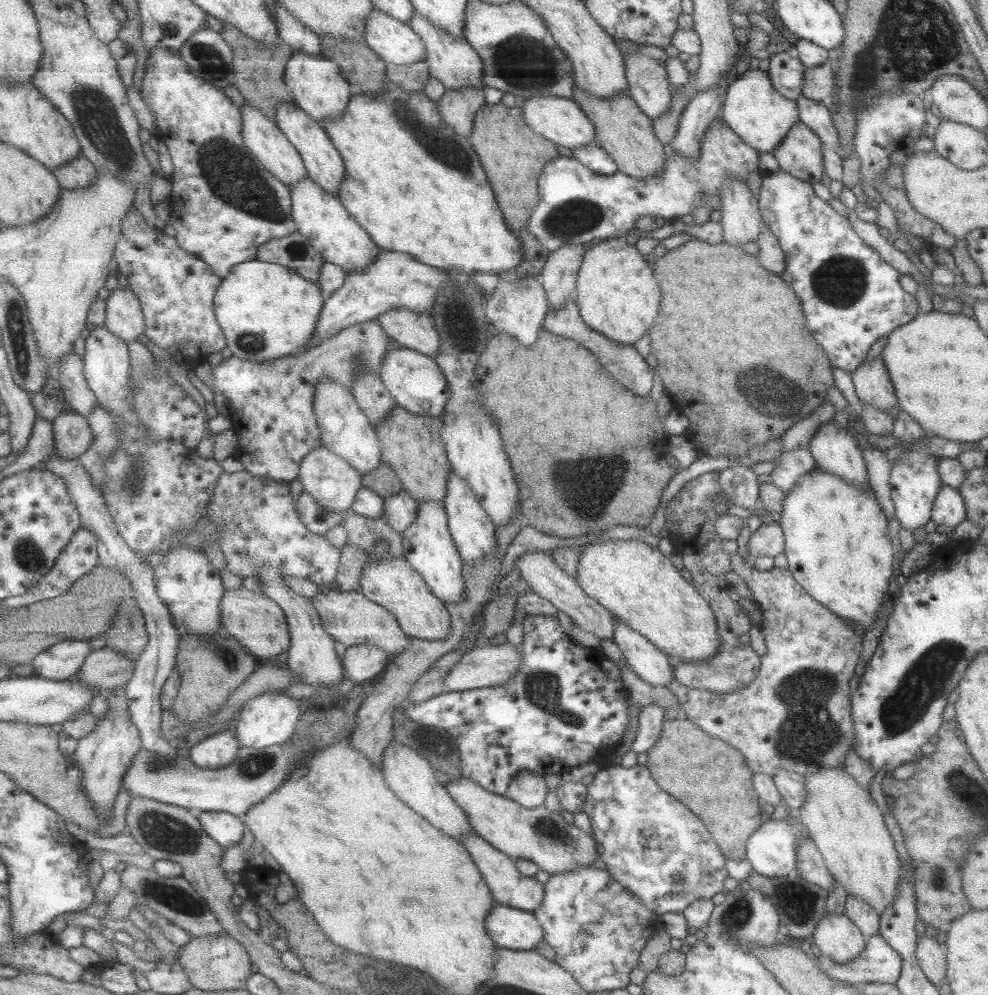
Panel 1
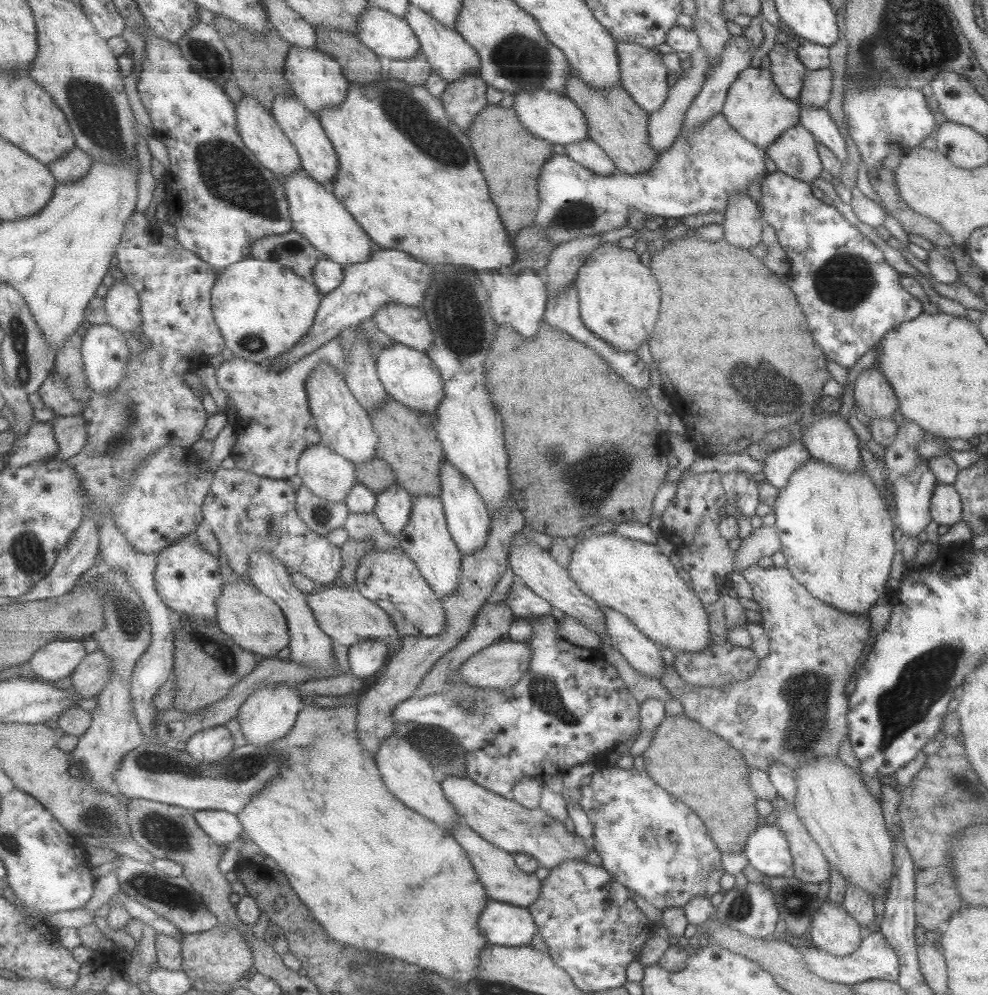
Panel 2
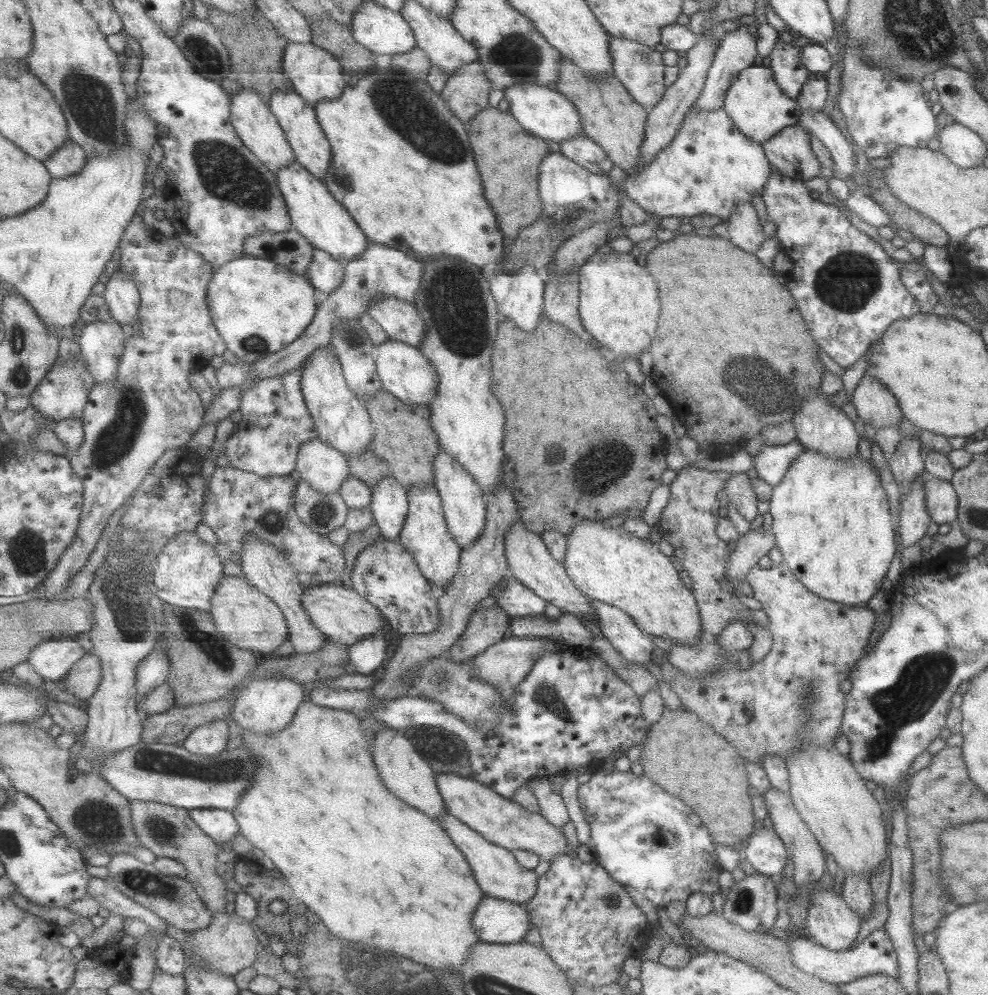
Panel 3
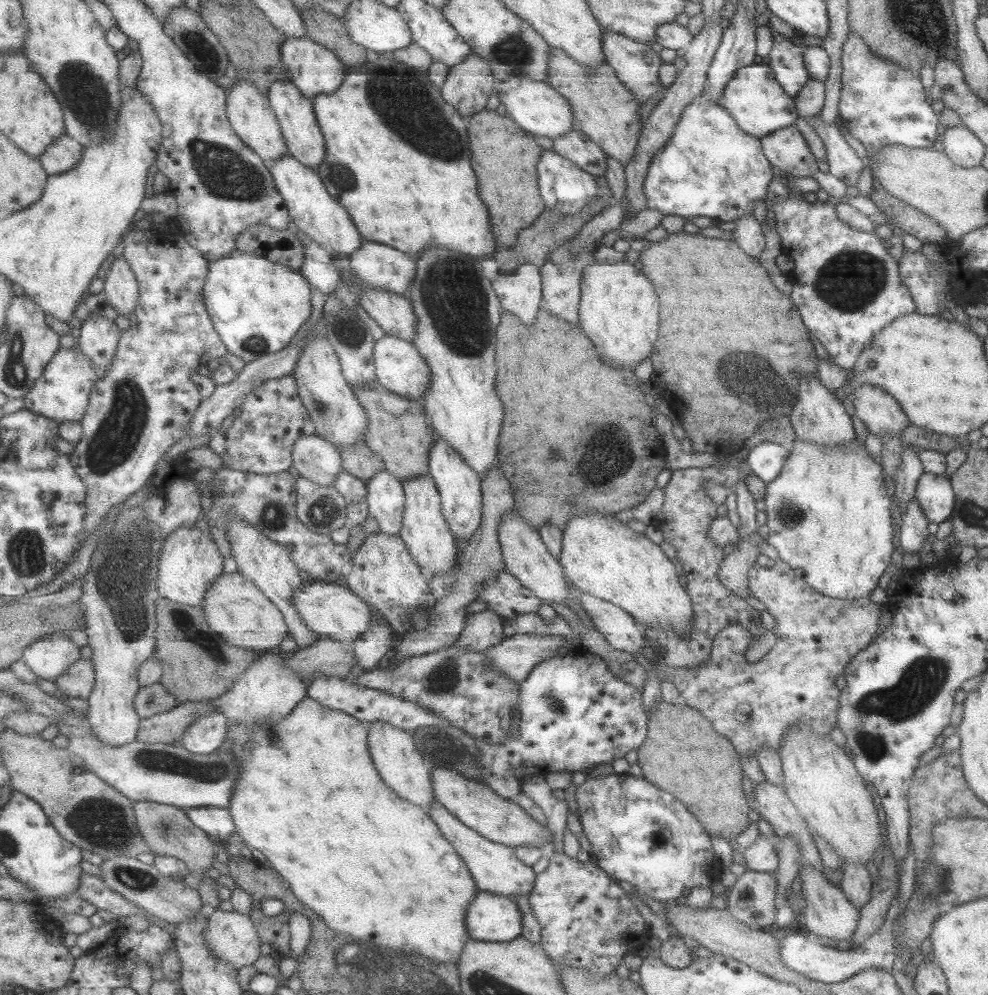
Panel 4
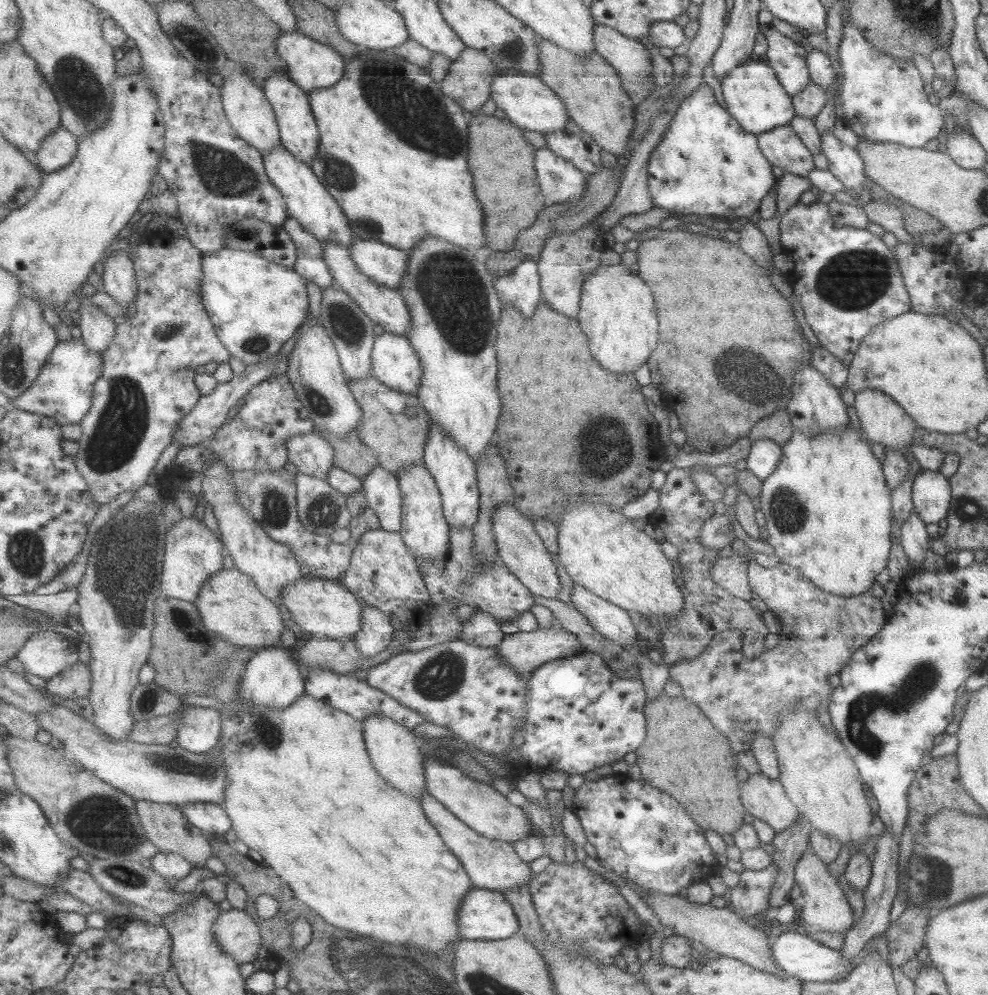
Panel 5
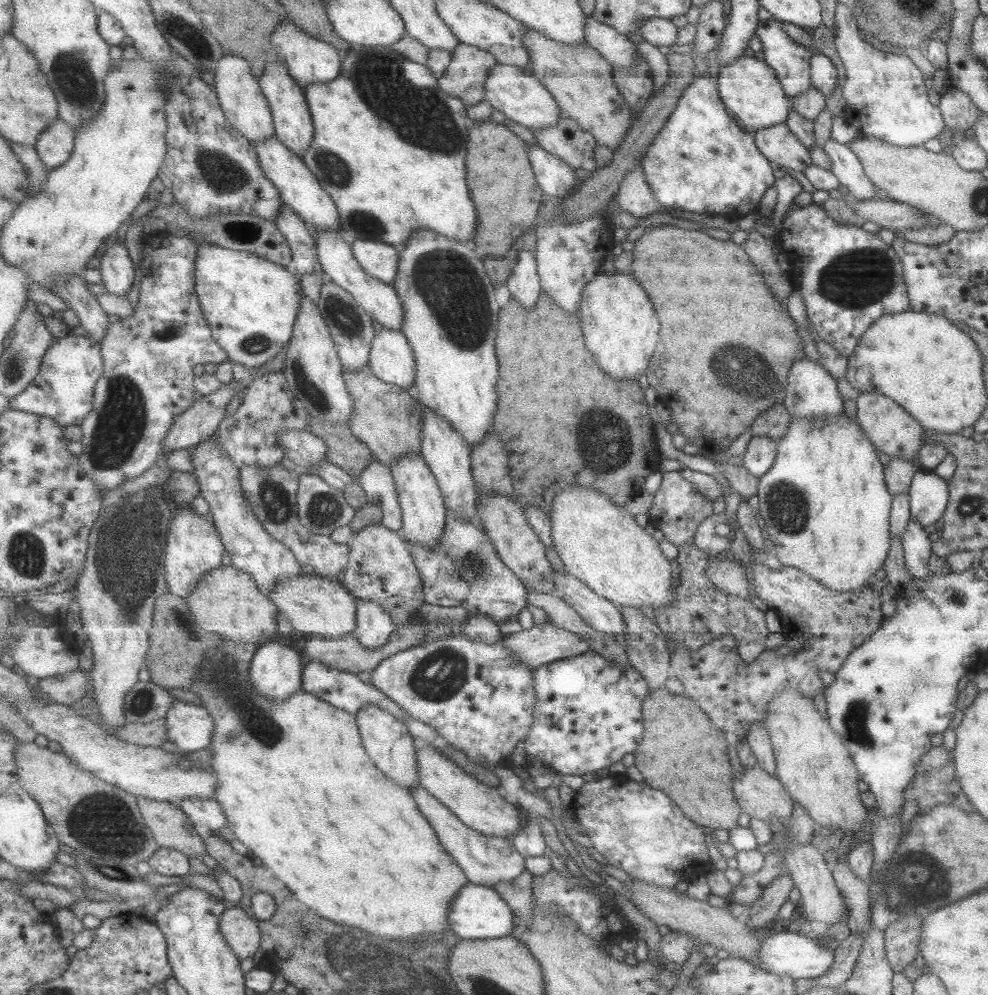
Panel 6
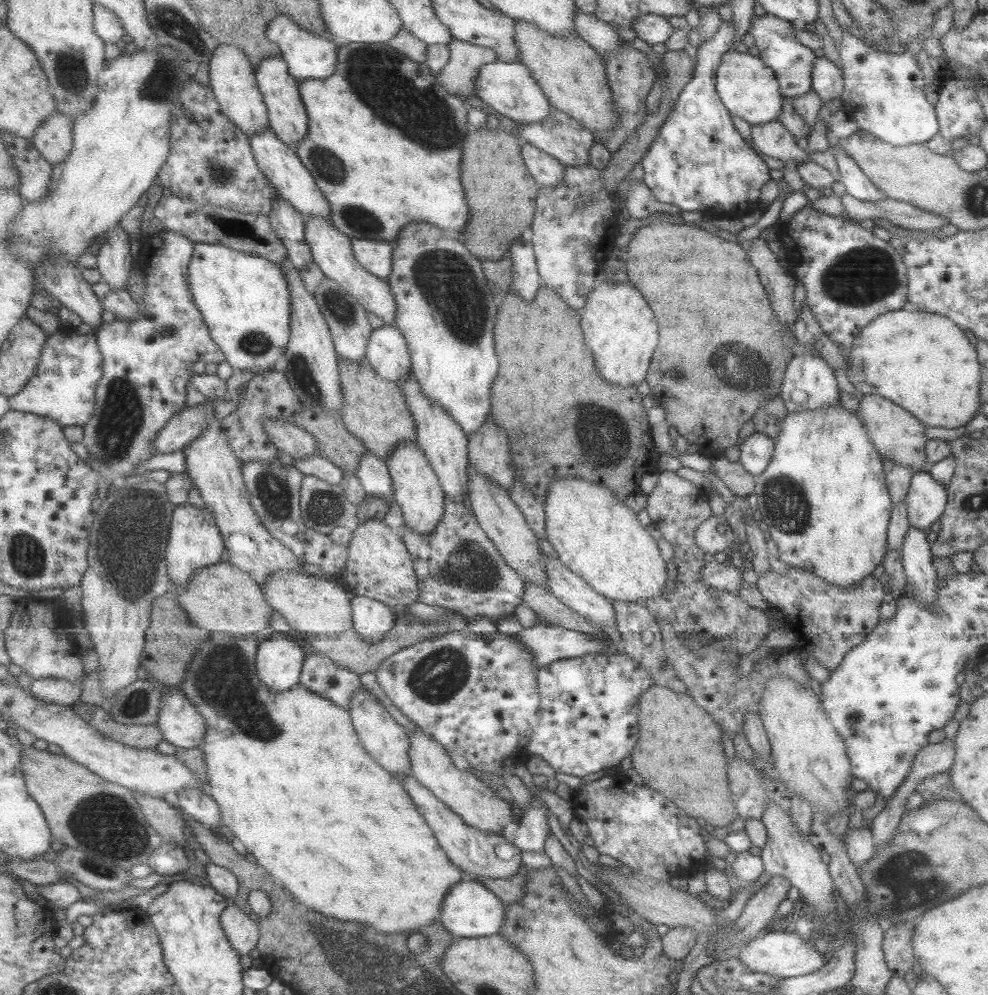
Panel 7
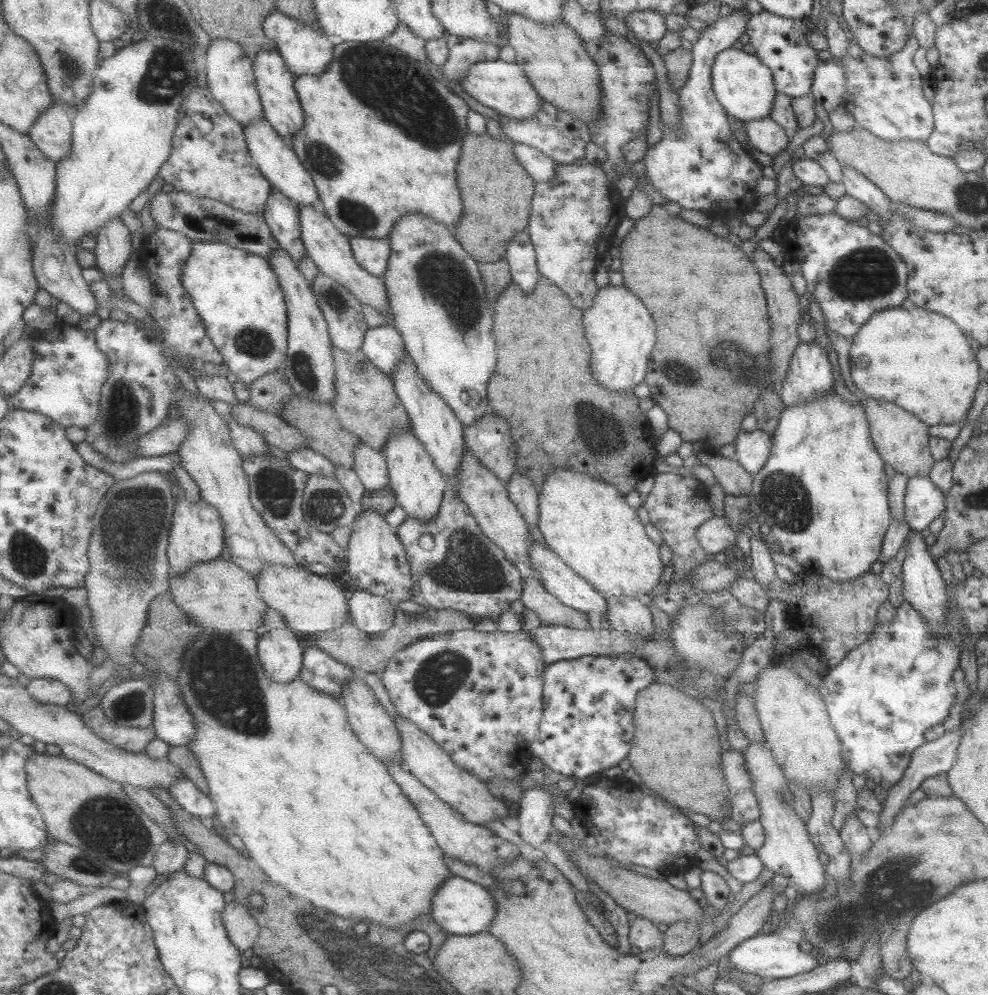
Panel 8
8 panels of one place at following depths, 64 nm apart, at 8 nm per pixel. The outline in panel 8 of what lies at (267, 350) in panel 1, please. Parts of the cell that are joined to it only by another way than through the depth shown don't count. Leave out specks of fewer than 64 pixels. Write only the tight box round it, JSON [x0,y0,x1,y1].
[183,241,288,386]

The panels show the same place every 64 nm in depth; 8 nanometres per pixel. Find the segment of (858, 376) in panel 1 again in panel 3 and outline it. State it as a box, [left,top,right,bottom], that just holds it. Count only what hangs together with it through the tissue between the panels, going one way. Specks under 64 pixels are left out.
[852,375,904,430]

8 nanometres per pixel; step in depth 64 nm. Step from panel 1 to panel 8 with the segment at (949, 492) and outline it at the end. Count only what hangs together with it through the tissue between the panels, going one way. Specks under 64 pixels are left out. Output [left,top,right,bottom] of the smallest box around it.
[904,476,944,531]

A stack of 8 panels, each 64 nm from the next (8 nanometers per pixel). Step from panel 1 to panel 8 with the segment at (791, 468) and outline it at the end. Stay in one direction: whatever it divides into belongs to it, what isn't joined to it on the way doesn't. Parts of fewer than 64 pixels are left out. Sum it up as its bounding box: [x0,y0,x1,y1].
[733,428,770,475]

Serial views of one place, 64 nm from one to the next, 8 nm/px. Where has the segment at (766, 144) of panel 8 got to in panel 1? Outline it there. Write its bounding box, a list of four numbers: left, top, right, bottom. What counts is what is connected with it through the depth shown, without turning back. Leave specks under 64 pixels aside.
[772,121,824,184]

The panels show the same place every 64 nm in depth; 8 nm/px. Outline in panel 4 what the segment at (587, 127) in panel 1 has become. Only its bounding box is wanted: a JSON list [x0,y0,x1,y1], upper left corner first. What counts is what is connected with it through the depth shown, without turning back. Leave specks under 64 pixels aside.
[495,74,577,140]

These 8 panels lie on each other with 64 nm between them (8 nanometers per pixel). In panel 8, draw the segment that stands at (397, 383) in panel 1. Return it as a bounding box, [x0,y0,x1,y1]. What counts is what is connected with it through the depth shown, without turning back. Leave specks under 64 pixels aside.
[361,324,407,376]

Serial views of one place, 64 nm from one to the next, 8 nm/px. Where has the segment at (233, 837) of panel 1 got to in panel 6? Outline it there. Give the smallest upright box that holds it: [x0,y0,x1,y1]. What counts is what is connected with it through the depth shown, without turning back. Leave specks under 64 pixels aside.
[178,797,229,833]

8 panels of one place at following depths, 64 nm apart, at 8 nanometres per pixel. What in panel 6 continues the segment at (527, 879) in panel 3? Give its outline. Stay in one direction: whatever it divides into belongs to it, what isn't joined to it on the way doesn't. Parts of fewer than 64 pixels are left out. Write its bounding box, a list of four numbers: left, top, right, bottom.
[410,784,527,887]

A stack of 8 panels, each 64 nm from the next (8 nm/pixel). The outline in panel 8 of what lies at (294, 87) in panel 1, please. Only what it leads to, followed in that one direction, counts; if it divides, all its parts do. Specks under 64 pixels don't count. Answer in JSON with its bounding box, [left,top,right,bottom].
[264,10,337,76]

